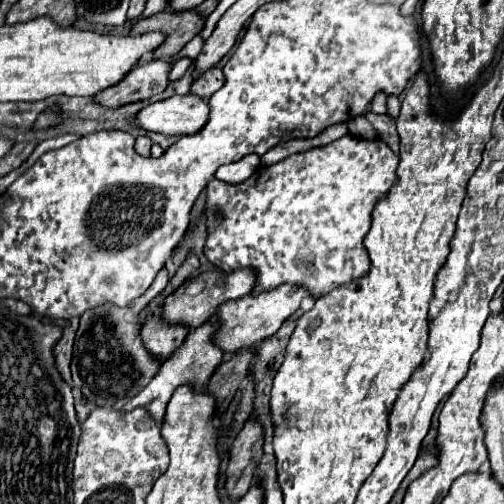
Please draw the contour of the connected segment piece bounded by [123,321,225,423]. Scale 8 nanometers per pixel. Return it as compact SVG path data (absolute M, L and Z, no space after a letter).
M207 321L203 323L201 327L193 329L183 345L177 349L177 353L173 353L173 357L169 357L169 361L165 361L159 369L159 373L151 379L151 383L139 391L125 407L123 411L131 411L135 407L145 407L149 409L149 413L155 417L155 421L163 423L163 417L165 417L165 407L173 395L173 391L179 387L179 385L195 385L197 391L203 391L207 381L211 379L213 371L217 369L217 365L223 361L225 353L221 349L217 349L217 345L213 345L213 341L209 341L209 337L213 337L213 329L217 329L217 325L213 325L213 321Z

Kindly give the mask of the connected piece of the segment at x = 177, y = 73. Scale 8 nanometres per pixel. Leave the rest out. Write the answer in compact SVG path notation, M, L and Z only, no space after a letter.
M179 59L179 61L175 61L175 65L173 65L171 73L169 73L169 81L179 81L179 79L185 75L185 71L189 69L189 65L191 65L189 59Z

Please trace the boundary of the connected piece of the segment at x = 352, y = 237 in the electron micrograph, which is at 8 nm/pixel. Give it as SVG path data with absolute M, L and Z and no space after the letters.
M345 135L327 147L291 155L271 167L259 167L253 177L239 185L211 179L207 185L205 257L227 273L251 267L257 273L253 293L275 289L281 283L295 283L317 297L351 283L355 277L363 277L371 265L363 239L371 227L373 207L397 181L397 165L399 157L381 139L365 141Z

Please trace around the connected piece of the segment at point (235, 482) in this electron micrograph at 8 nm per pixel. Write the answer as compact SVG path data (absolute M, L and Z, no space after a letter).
M251 417L231 447L231 459L225 481L231 499L237 501L241 495L249 491L257 465L263 457L263 441L265 441L263 425L255 417Z

